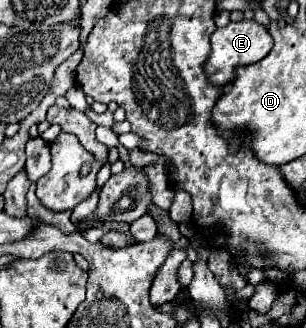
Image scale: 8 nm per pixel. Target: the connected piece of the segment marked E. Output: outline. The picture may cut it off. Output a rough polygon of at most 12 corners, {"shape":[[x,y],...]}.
{"shape":[[255,20],[229,22],[211,34],[205,74],[227,86],[237,66],[263,60],[273,48]]}

